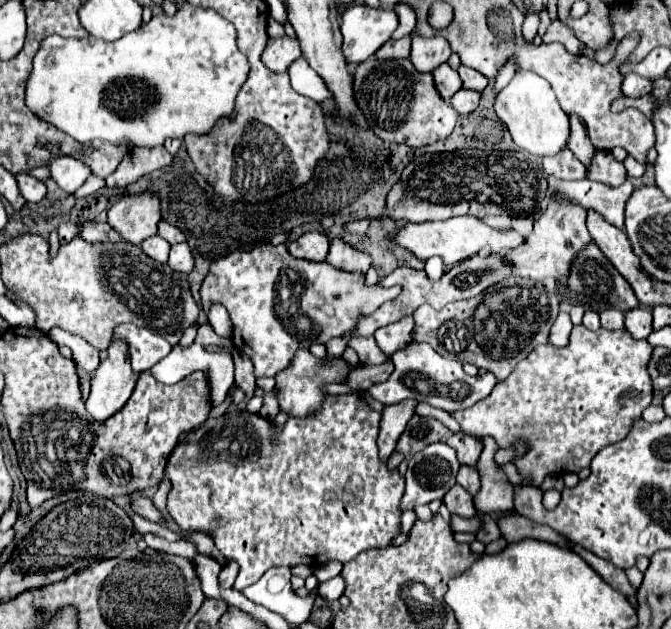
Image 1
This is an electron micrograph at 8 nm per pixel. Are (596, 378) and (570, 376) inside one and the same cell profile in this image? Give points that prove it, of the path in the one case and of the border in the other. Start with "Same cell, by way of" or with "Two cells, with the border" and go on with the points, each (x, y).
Same cell, by way of (583, 380)

